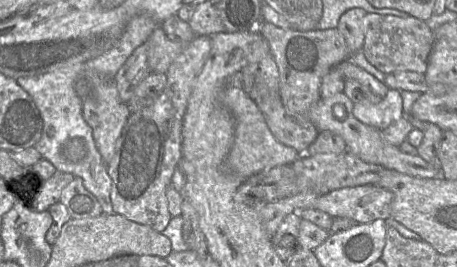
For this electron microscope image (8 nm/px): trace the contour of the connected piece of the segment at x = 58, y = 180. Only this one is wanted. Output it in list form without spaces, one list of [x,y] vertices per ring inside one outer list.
[[[58,172],[44,182],[37,182],[31,194],[26,196],[26,204],[36,212],[47,210],[59,201],[62,190],[74,180],[70,173]]]

